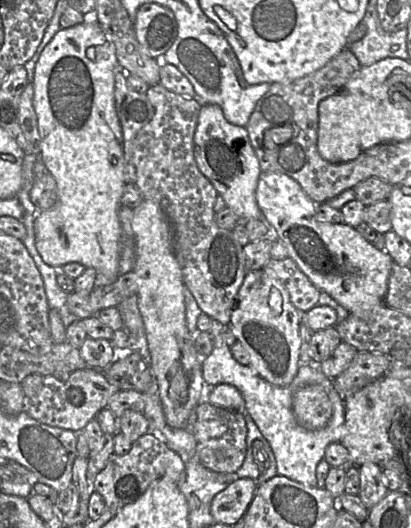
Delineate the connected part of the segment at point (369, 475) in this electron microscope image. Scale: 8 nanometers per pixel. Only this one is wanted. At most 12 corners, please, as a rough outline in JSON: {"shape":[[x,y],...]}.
{"shape":[[358,466],[359,498],[367,509],[389,492],[382,466]]}

